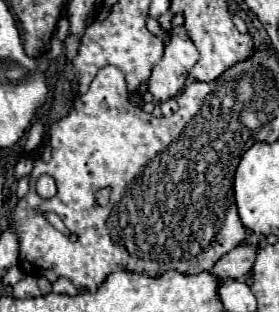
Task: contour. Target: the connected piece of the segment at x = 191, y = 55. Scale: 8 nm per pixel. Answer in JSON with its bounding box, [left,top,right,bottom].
[149,18,197,102]

